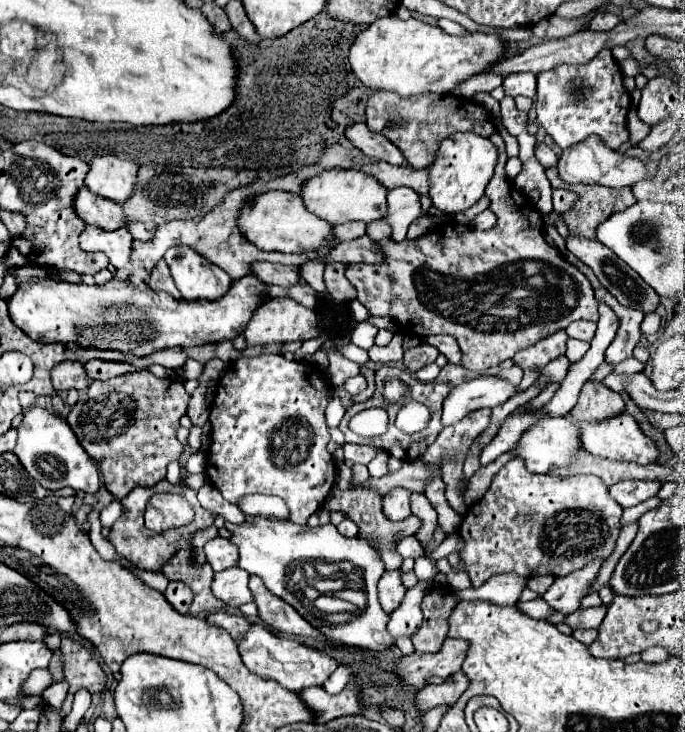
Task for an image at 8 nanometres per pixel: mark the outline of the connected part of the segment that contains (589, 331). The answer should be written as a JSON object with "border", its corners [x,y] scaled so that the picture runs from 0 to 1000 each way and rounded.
{"border":[[[839,439],[825,452],[828,452],[831,460],[851,463],[851,466],[863,466],[869,460],[869,449],[872,449],[872,444],[866,439]]]}

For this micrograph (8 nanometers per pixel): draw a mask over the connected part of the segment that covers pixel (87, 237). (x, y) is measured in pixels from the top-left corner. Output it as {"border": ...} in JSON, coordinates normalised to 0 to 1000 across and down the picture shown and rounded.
{"border":[[[124,307],[124,316],[115,321],[118,340],[147,343],[159,351],[165,365],[182,365],[191,346],[191,318],[177,310],[177,316],[147,316],[147,310]]]}

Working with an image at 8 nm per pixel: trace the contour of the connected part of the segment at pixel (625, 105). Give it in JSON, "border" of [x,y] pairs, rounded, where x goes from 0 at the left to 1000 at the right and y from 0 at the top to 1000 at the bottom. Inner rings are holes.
{"border":[[[892,67],[874,70],[854,89],[813,89],[784,102],[784,165],[810,193],[813,201],[828,204],[836,195],[851,193],[860,184],[874,184],[886,201],[904,204],[918,190],[915,154],[921,146],[921,130],[909,119],[909,100]],[[857,119],[866,122],[866,135],[854,133]]]}

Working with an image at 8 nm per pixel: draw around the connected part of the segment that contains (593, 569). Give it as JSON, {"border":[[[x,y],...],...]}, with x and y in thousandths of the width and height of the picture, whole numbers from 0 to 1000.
{"border":[[[866,764],[851,777],[836,780],[828,788],[813,788],[807,799],[799,805],[799,810],[793,813],[793,818],[816,837],[831,840],[842,835],[848,827],[848,818],[854,816],[860,794],[872,788],[877,772],[880,772],[880,764]]]}

